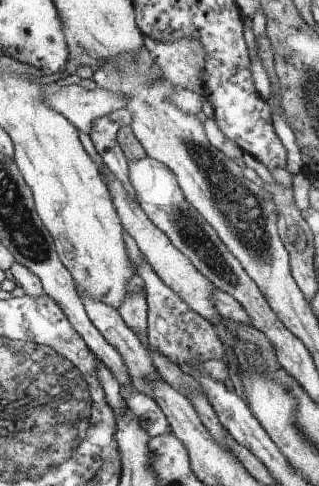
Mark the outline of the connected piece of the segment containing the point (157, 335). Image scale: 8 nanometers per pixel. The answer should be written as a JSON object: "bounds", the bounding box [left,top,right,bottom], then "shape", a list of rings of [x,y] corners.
{"bounds":[137,253,225,364],"shape":[[[143,253],[140,254],[137,270],[140,270],[139,276],[145,283],[148,304],[147,347],[170,361],[185,361],[191,364],[192,361],[223,360],[225,348],[214,326],[191,310],[186,302],[159,278],[153,267],[145,260]]]}

